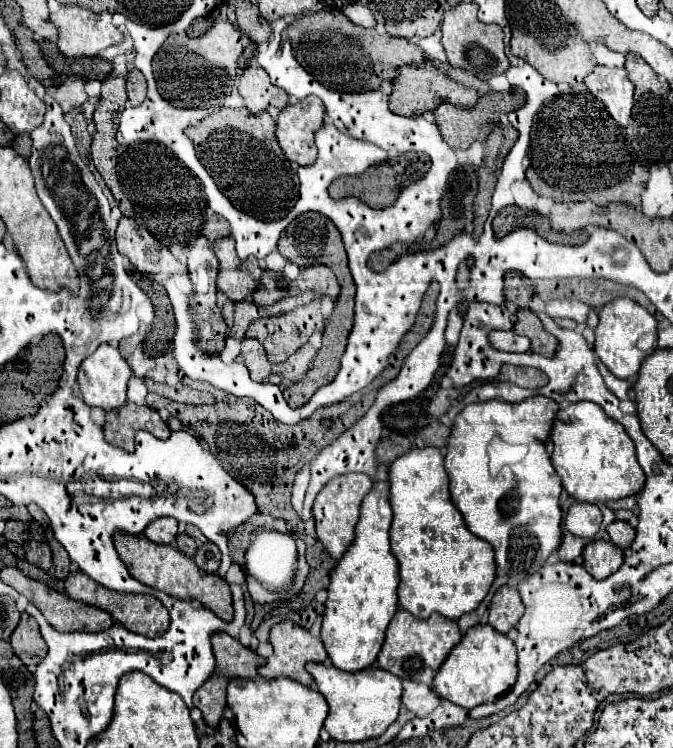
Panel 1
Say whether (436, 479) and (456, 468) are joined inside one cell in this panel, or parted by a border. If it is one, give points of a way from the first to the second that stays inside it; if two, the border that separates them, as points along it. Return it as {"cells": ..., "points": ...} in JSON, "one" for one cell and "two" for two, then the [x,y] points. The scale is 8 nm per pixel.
{"cells":"two","points":[[443,452],[444,467],[449,477],[449,490],[452,501],[460,510],[468,529],[476,537],[480,537],[480,539],[488,542]]}

